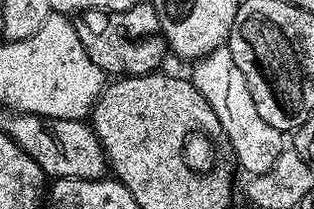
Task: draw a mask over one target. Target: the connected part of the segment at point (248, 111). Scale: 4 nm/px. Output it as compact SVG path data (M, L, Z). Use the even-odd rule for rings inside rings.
M228 45L196 59L192 66L193 87L201 93L203 100L207 100L207 104L211 104L211 112L215 112L221 125L221 134L229 141L238 164L249 176L267 172L287 148L287 138L282 130L271 128L271 124L259 116L255 100L251 100L251 88L247 88L247 80L243 80L243 72L239 72L239 64L235 64L235 56L231 56Z

